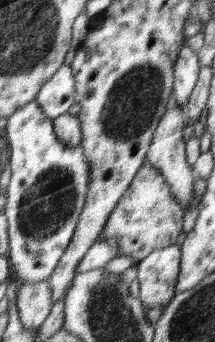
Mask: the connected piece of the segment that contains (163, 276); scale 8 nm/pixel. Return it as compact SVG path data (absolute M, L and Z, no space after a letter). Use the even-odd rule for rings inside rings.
M170 245L152 252L136 264L140 296L144 307L165 307L177 294L181 247Z

